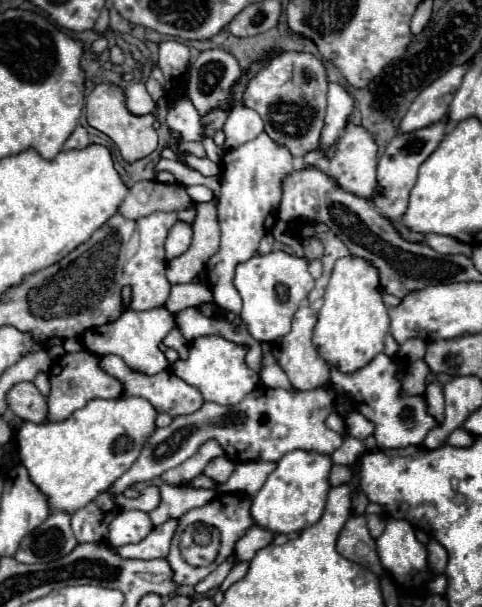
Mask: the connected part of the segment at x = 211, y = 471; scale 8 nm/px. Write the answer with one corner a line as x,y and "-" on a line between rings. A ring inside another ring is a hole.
220,456
220,458
214,458
214,460
206,466
204,474
206,474
208,478
212,478
216,486
220,486
220,484
224,484
224,482
230,478
232,470
234,470
234,462
228,460
226,456

